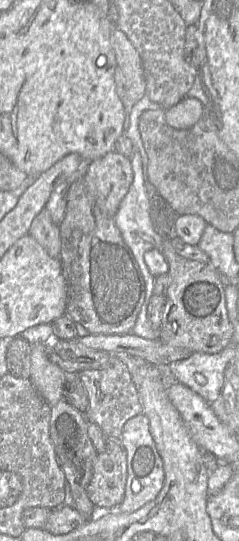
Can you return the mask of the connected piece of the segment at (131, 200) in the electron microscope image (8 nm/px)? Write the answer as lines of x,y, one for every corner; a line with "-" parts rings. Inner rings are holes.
144,95
143,98
140,99
131,110
130,125
128,130
124,131
124,134
129,137
130,140
135,144
135,146
133,146
133,154
130,158
133,170
133,181
128,193
122,200
119,209
114,217
115,223
122,235
125,244
131,250
134,258
138,263
146,286
145,301
131,333
147,340
159,339
159,330
155,330
151,326
147,316
148,305
151,297
153,296
155,277
152,276
152,274
149,272
148,267
146,266
144,254
147,251
153,249
161,250
163,239
154,230
150,216
152,199
158,198
160,197
160,195
157,193
154,186
148,180
148,157
139,131
139,119
144,111
159,109
164,110
164,108
160,104
151,101
147,95

